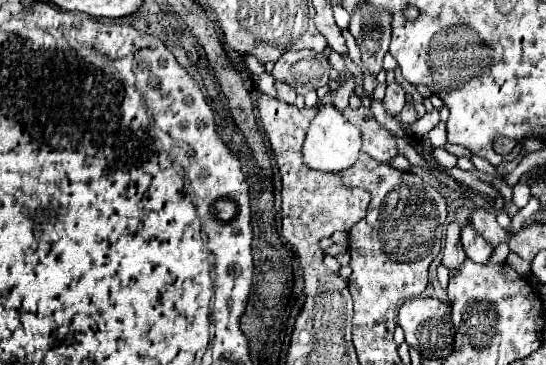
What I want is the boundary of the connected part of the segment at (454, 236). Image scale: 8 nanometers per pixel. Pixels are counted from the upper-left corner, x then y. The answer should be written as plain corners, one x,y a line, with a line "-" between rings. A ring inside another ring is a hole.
451,223
447,227
447,237
445,237
441,265
447,267
449,271
451,269
459,269
459,265
463,265
463,261
465,261
465,253
463,253
461,241
459,241
459,233
461,233
461,227
457,223

